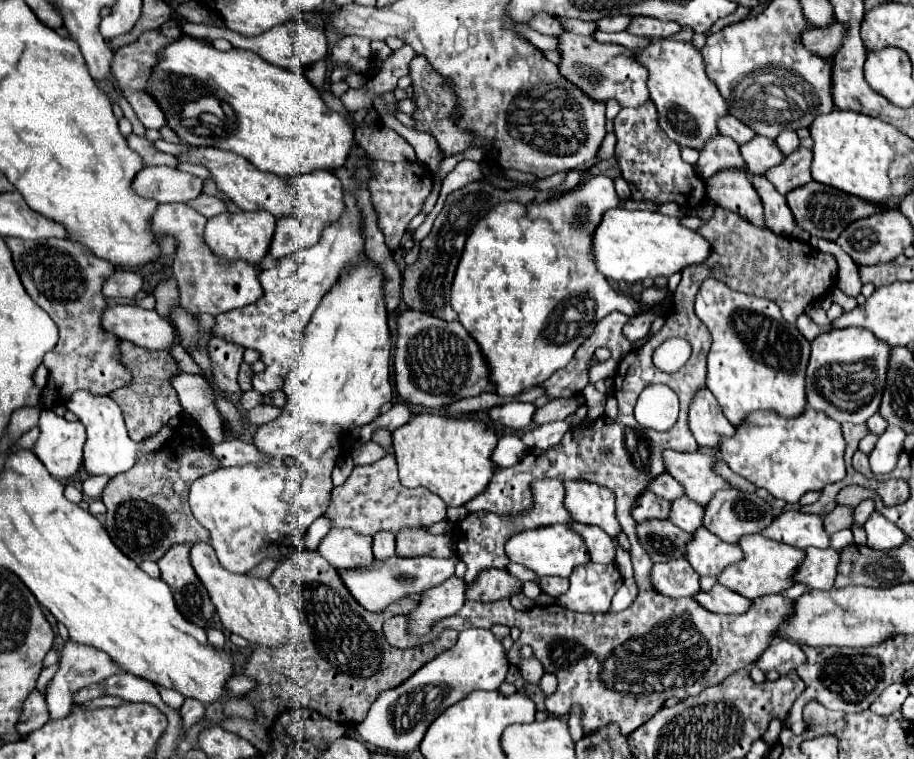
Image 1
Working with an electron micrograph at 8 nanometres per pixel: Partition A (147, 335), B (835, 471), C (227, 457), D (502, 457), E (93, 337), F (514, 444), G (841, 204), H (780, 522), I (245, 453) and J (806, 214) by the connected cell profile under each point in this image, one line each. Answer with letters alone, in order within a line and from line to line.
A
B
C I
D F
E
G J
H

